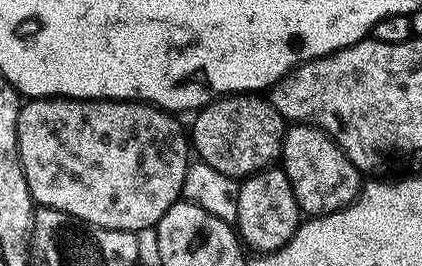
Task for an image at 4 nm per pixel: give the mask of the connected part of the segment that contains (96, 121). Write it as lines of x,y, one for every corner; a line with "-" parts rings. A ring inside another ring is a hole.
31,98
21,103
16,124
20,164
24,168
24,176
28,180
30,195
39,207
56,208
60,212
69,212
73,218
87,222
90,226
99,226
109,230
132,230
143,232
157,227
158,222
172,208
172,204
183,197
186,170
192,163
192,146
182,135
182,126
173,113
160,110
149,102
119,102
117,100
95,100
92,98

